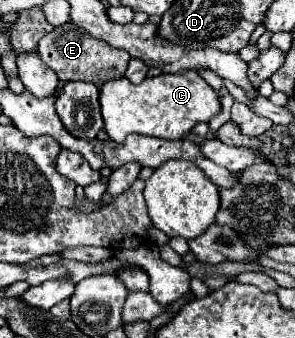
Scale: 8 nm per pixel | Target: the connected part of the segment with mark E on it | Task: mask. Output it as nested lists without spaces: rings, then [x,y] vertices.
[[[67,22],[61,28],[53,28],[53,32],[49,32],[49,36],[45,36],[41,40],[39,56],[51,70],[55,70],[55,74],[59,76],[61,82],[83,80],[83,82],[99,84],[99,86],[109,80],[123,78],[127,64],[131,60],[131,56],[125,50],[113,48],[113,46],[89,36],[83,28],[79,28],[73,22]]]

